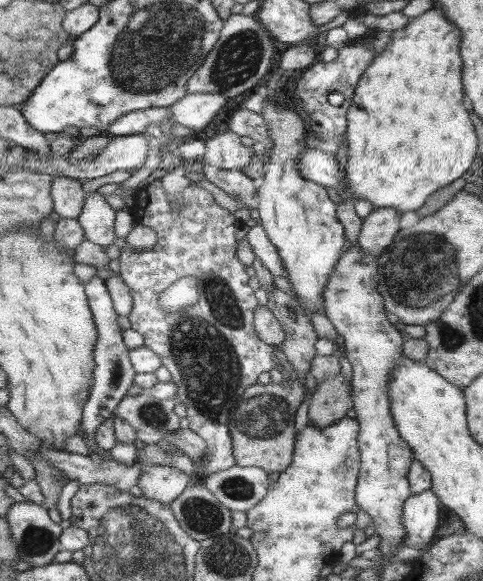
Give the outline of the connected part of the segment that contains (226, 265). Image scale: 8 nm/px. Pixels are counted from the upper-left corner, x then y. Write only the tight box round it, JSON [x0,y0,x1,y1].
[119,179,279,479]

